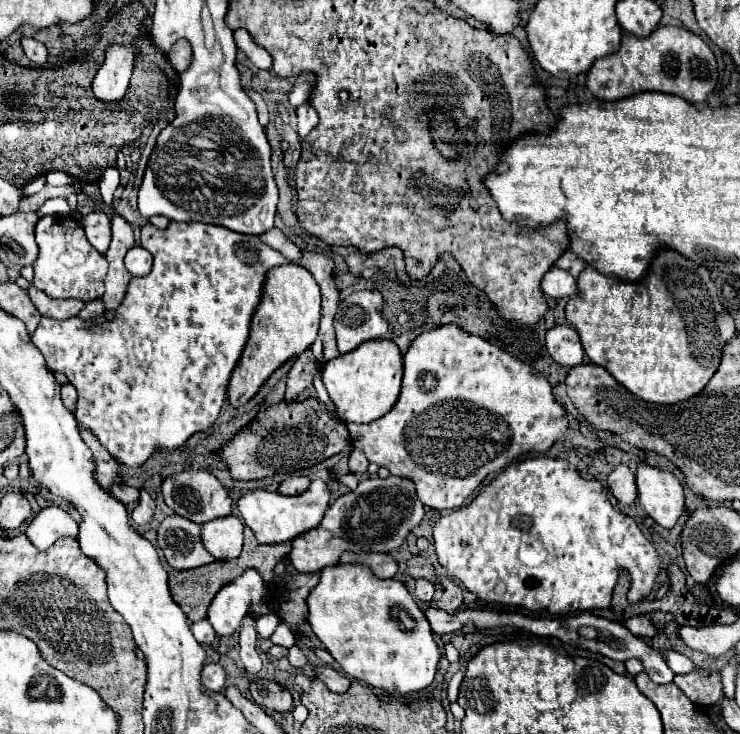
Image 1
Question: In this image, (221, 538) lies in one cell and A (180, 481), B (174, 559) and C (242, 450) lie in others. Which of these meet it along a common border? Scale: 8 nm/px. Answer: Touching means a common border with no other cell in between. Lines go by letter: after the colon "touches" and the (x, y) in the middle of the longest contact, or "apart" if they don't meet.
A: touches (216, 517)
B: touches (204, 544)
C: apart

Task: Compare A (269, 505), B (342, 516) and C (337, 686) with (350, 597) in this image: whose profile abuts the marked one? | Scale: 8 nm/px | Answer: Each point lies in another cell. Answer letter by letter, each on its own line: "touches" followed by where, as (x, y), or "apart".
A: apart
B: touches (328, 566)
C: touches (347, 676)

